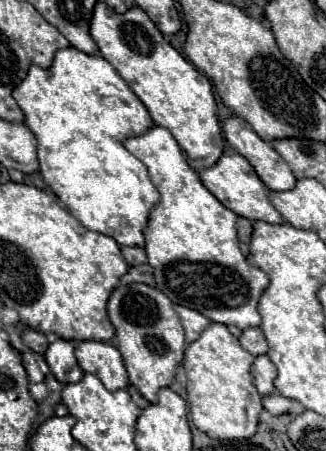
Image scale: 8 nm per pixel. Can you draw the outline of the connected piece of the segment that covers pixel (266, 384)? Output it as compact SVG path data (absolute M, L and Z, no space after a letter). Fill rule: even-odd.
M256 356L254 358L252 376L254 376L254 384L256 384L256 388L262 396L268 396L268 394L276 392L276 386L274 386L276 366L268 360L268 356Z

